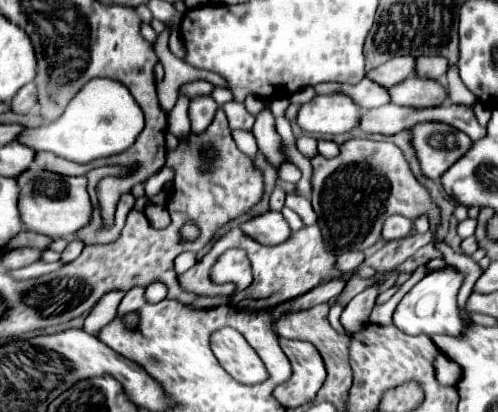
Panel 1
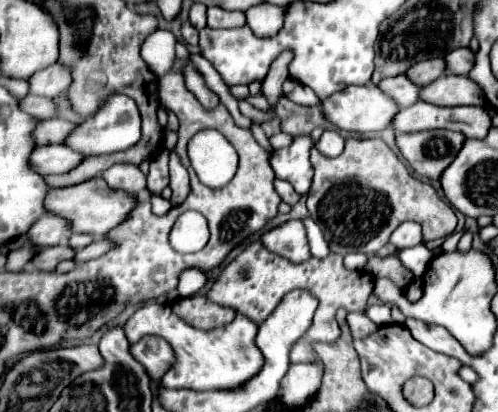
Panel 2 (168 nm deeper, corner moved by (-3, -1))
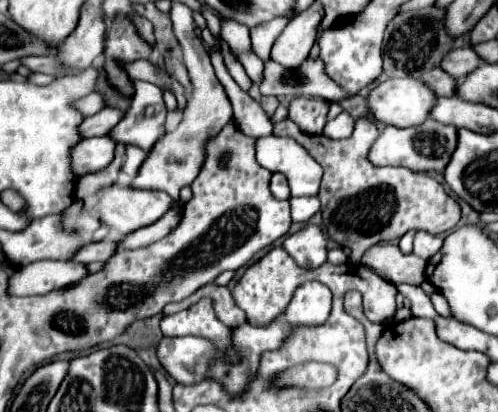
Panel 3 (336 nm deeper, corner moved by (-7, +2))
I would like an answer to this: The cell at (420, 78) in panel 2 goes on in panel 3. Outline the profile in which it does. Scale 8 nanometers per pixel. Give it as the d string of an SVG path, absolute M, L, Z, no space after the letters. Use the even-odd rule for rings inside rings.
M462 47L462 49L450 51L442 59L440 67L444 71L450 71L450 75L456 75L456 79L462 81L466 75L470 75L472 71L476 71L480 67L480 63L482 63L482 59L474 51L474 47Z

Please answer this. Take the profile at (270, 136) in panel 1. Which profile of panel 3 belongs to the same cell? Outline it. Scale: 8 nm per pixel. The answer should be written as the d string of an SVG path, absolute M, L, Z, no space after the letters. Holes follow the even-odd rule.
M314 1L308 9L298 13L276 39L270 57L282 67L298 67L310 53L310 45L316 41L318 23L324 17L324 7Z

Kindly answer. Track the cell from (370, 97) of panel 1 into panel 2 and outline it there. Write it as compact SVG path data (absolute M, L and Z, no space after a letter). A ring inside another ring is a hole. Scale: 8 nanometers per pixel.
M404 74L400 76L392 76L392 78L384 78L376 84L388 98L392 98L400 108L412 106L414 102L418 102L418 92L420 88L414 86Z

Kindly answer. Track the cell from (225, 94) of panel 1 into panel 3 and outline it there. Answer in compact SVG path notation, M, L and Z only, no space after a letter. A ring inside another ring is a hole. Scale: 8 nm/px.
M296 97L288 111L290 119L304 131L318 135L324 131L326 125L326 115L328 115L330 103L324 99L308 99L308 97Z

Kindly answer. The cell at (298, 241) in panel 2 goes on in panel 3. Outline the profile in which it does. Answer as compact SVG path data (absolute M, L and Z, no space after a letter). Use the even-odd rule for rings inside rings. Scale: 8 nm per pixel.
M308 225L284 241L284 249L304 269L314 269L326 263L328 237L320 227Z

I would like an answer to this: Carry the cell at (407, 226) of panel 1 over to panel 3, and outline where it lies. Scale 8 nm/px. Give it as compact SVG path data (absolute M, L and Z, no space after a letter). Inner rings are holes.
M416 233L416 237L414 237L414 253L418 255L418 257L422 257L422 259L430 259L440 247L442 247L442 243L444 241L440 241L440 237L436 237L436 235L428 235L428 233Z

